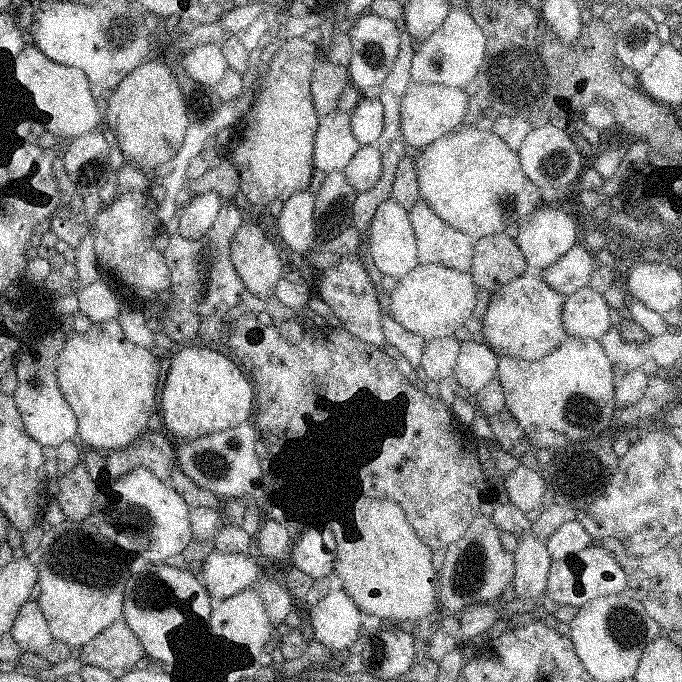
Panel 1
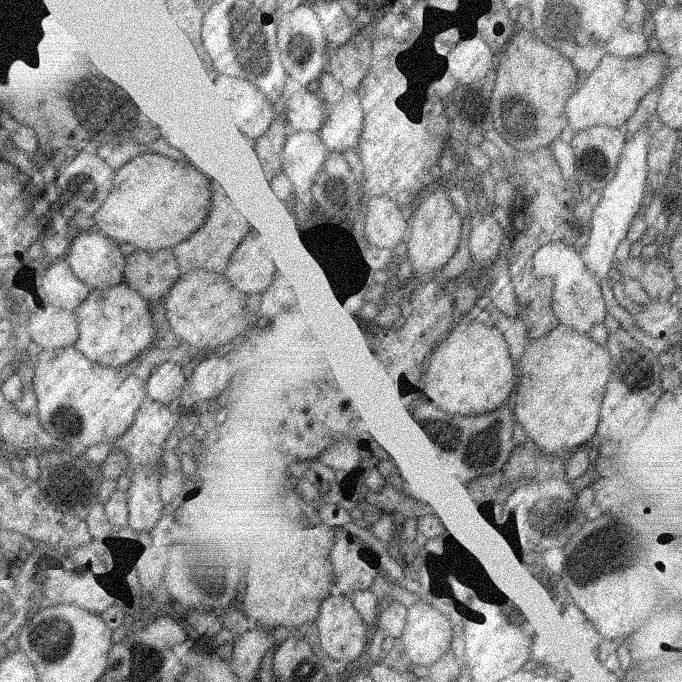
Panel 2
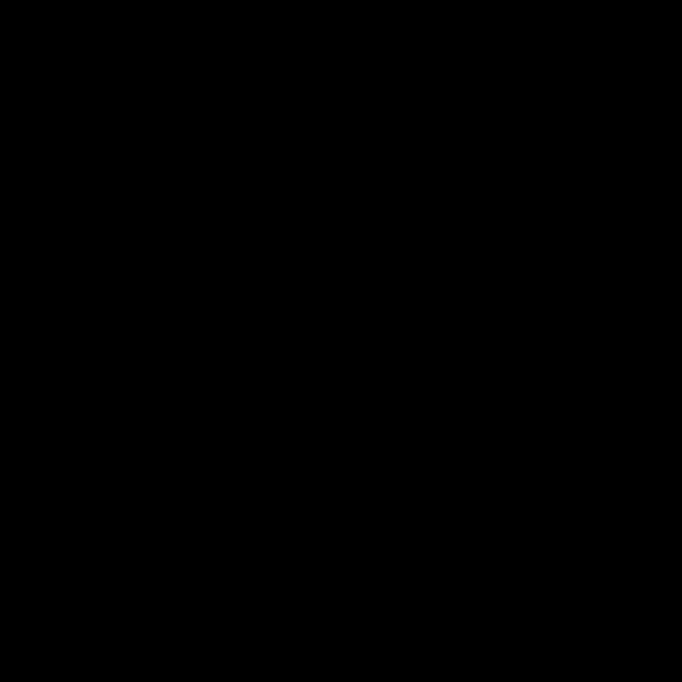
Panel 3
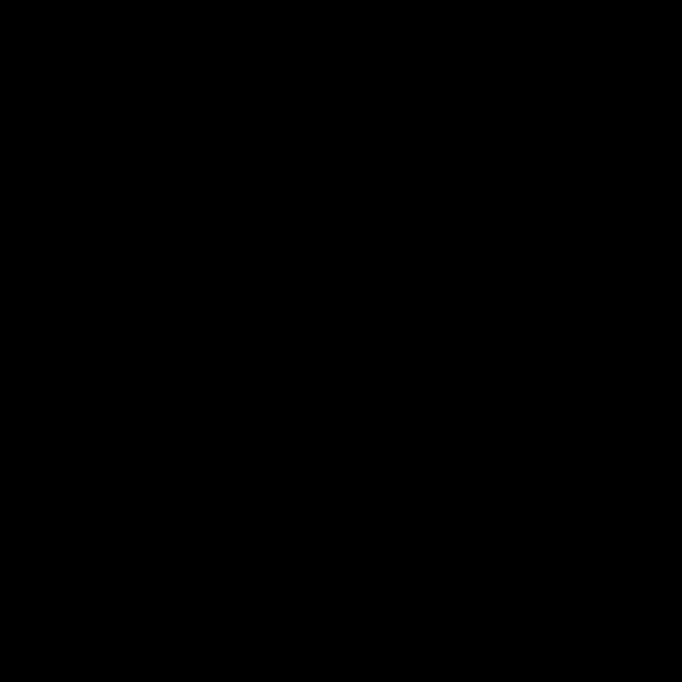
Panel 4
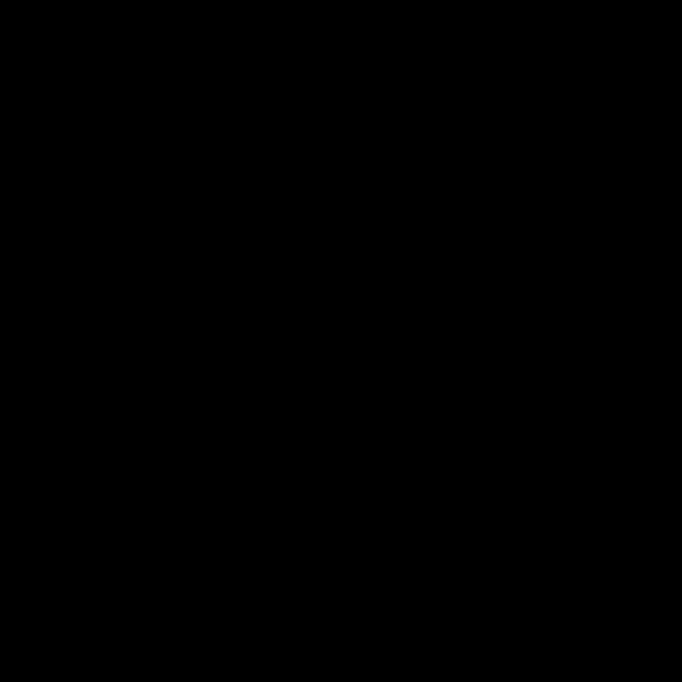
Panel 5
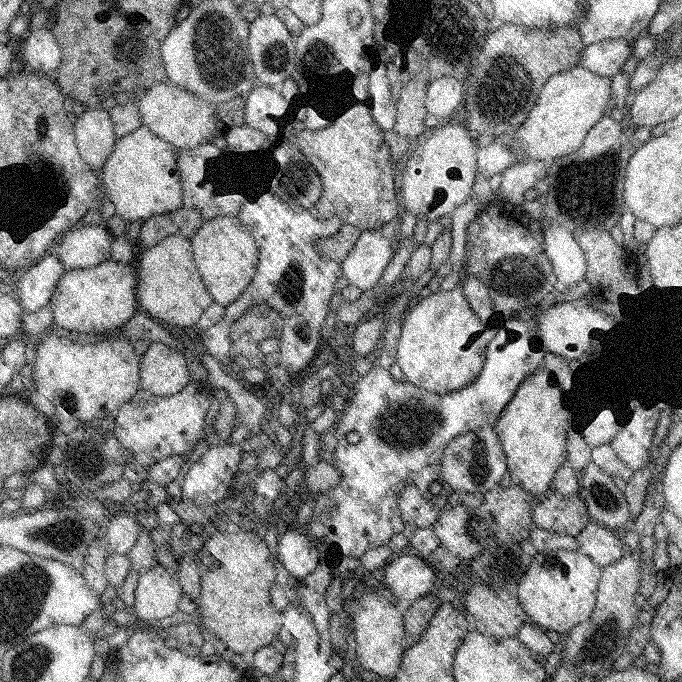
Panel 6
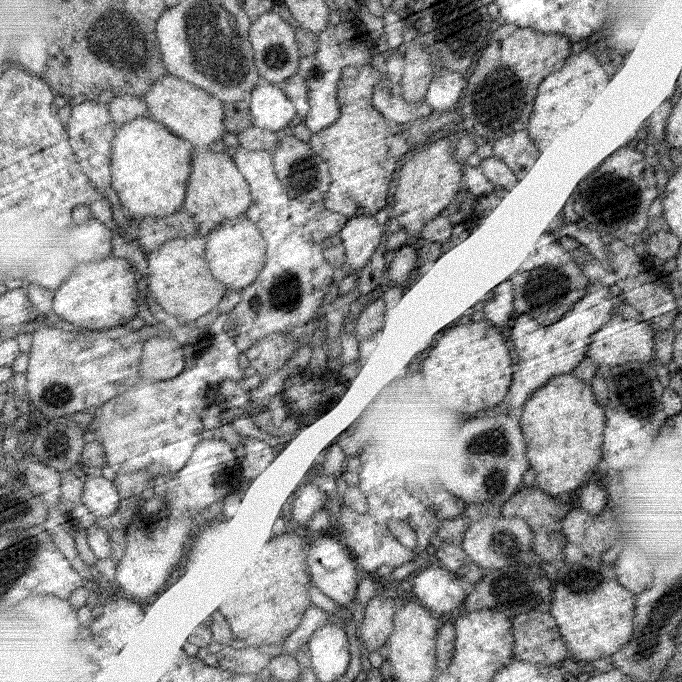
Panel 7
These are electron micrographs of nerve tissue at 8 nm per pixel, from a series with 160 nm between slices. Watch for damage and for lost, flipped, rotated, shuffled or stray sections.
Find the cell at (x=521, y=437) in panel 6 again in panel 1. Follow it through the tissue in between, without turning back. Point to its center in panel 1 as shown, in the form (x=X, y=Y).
(x=110, y=384)

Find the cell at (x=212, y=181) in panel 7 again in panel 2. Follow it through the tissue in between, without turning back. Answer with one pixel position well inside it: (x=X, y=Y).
(x=208, y=249)

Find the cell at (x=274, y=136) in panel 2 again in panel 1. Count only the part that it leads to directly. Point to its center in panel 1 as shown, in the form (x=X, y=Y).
(x=405, y=190)

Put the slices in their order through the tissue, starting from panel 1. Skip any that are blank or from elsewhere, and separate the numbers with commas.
1, 2, 7, 6

